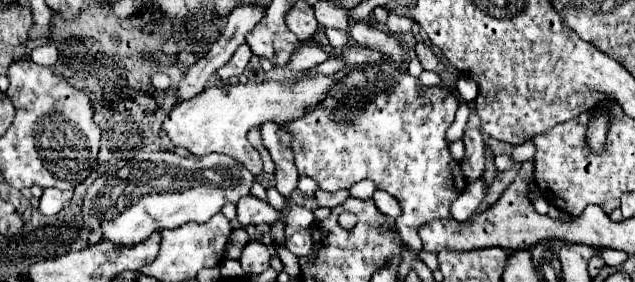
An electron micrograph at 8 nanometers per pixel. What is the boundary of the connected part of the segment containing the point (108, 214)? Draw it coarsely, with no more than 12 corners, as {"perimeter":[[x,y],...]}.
{"perimeter":[[141,152],[89,186],[85,220],[133,246],[207,222],[255,176],[225,154]]}

